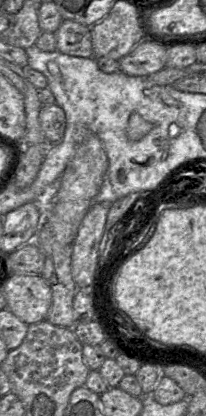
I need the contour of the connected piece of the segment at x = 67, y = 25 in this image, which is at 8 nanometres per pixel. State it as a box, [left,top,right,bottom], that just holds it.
[55,19,93,57]

